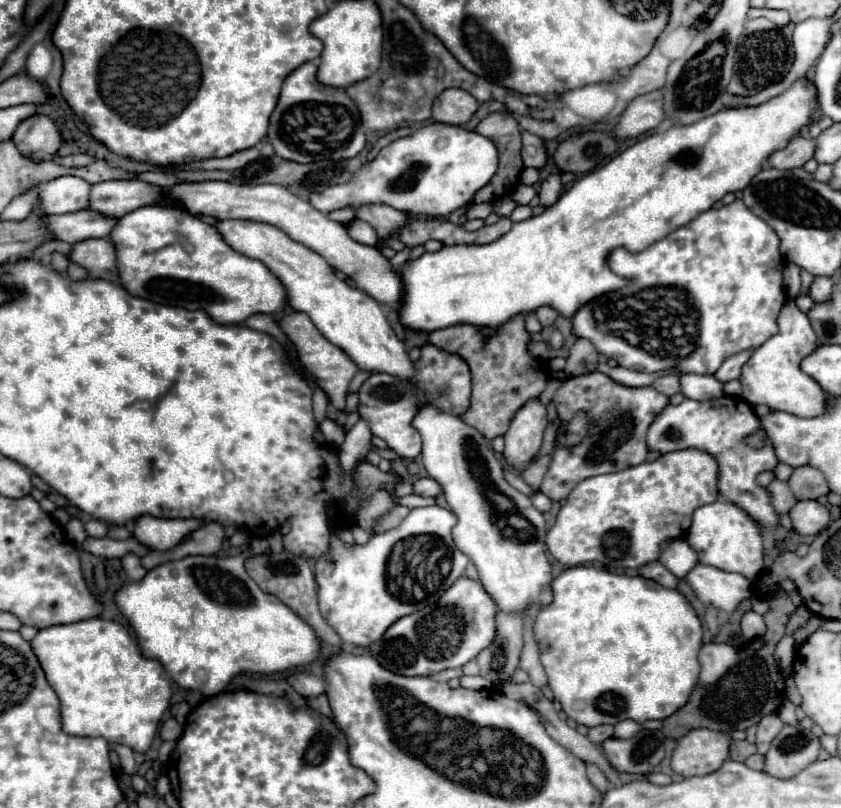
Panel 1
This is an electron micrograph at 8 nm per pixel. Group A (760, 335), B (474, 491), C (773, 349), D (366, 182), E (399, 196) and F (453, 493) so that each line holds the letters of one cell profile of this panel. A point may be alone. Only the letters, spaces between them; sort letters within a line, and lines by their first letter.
A
B F
C
D E

